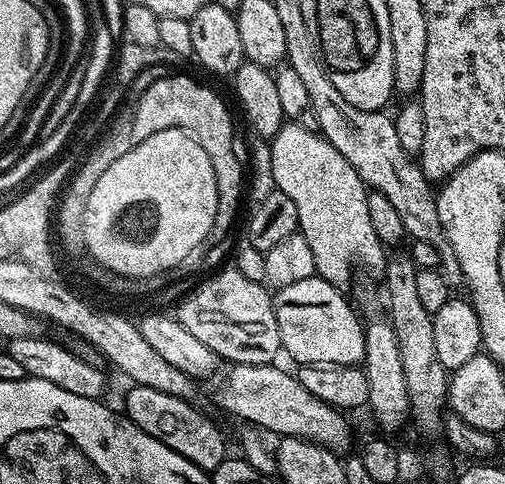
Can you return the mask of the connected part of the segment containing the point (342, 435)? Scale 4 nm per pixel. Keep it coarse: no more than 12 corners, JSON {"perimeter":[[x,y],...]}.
{"perimeter":[[231,364],[215,402],[260,431],[343,452],[344,413],[279,364]]}

